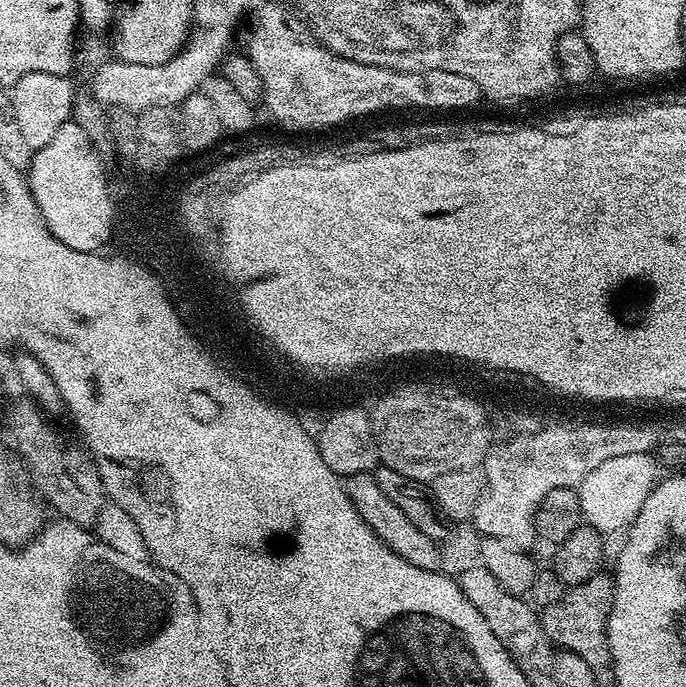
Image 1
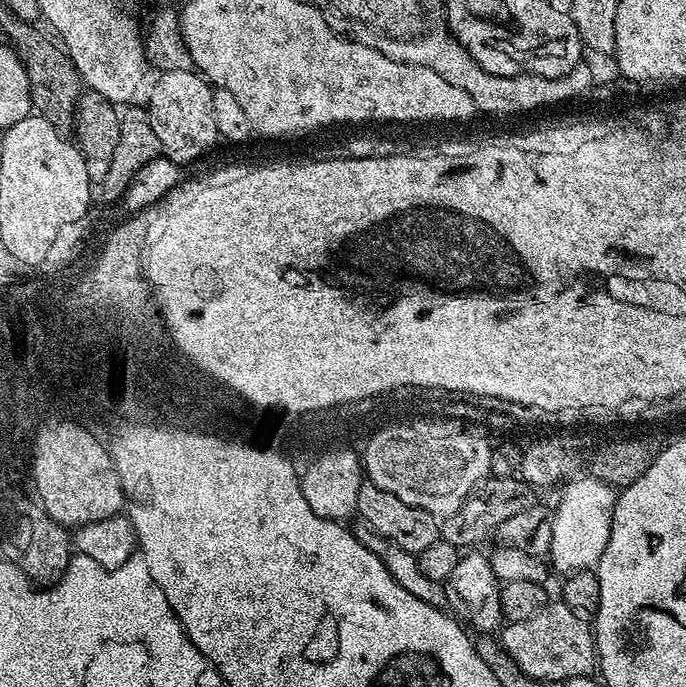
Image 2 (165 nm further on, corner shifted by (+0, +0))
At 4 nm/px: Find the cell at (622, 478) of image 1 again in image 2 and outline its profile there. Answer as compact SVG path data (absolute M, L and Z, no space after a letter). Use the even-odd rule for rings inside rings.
M580 478L570 483L569 489L557 497L552 521L554 534L548 555L553 571L559 575L593 569L601 560L602 552L610 538L613 510L617 491L610 485L594 478Z

